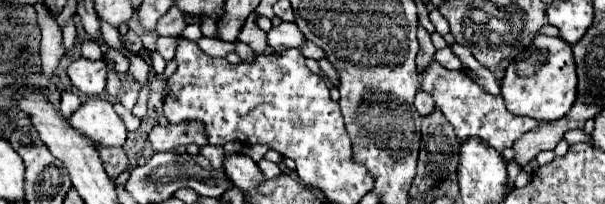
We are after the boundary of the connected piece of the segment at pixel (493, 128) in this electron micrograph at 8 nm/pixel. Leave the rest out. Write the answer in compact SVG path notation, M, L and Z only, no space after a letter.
M432 62L422 74L422 90L432 94L436 106L442 110L442 114L452 124L456 136L462 142L468 138L480 138L494 150L502 152L510 148L524 132L536 128L538 124L532 118L520 118L516 114L510 114L504 106L502 96L492 96L482 86L472 82L466 72L450 72L442 68L438 62Z

